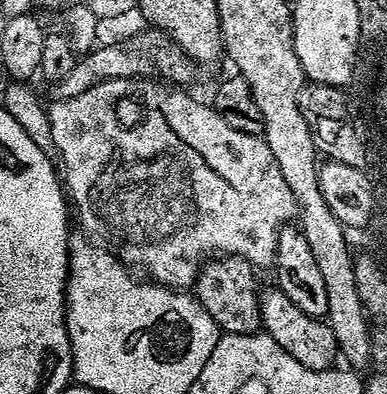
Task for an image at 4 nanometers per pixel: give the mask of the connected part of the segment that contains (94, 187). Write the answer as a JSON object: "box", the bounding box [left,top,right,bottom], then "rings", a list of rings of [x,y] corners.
{"box":[46,78,275,289],"rings":[[[136,78],[107,79],[93,85],[91,89],[86,89],[85,93],[80,93],[68,99],[54,100],[52,107],[46,108],[47,130],[51,137],[51,147],[59,154],[59,159],[63,162],[62,178],[65,180],[65,191],[69,196],[70,202],[75,202],[73,211],[79,214],[79,223],[84,227],[88,236],[110,245],[117,252],[120,259],[128,265],[143,263],[143,267],[148,271],[150,278],[154,282],[163,284],[167,289],[191,289],[195,286],[195,281],[199,275],[202,260],[206,255],[219,255],[218,257],[239,256],[240,259],[247,260],[248,263],[256,268],[272,266],[275,263],[275,252],[271,250],[271,219],[263,219],[263,213],[254,208],[254,204],[248,203],[242,195],[236,194],[231,187],[227,187],[227,182],[217,177],[202,159],[201,154],[193,148],[185,149],[181,145],[181,136],[169,127],[164,117],[155,111],[155,107],[147,107],[143,99],[139,99],[139,87],[135,87]]]}

